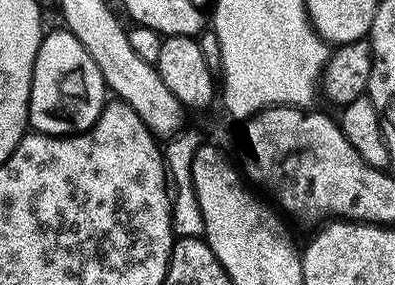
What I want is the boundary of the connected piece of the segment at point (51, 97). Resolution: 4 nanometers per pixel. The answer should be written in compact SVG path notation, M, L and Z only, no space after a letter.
M59 29L45 36L36 57L30 94L30 127L39 135L69 137L90 132L108 102L108 88L96 61L71 31Z

